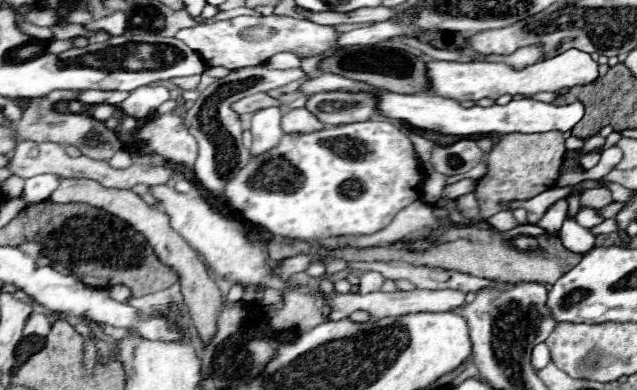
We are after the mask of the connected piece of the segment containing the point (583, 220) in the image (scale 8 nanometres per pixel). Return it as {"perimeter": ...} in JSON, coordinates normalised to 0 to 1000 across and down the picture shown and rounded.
{"perimeter":[[[911,531],[907,546],[904,546],[904,567],[920,582],[920,587],[929,587],[936,577],[942,577],[948,567],[948,556],[942,551],[942,536],[932,536],[932,531]]]}

